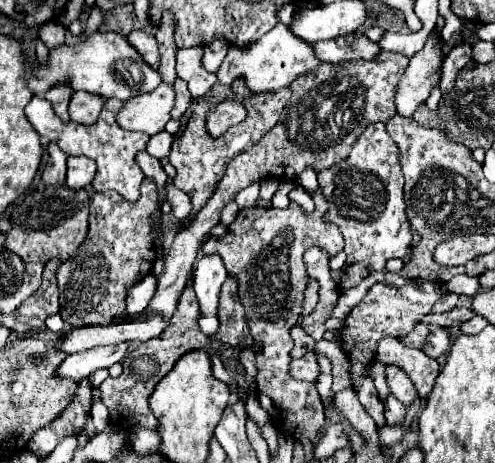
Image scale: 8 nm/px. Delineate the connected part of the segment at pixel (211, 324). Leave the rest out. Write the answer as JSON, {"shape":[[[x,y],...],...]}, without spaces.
{"shape":[[[216,254],[202,256],[194,268],[194,292],[200,302],[200,330],[214,338],[220,330],[220,320],[216,318],[220,286],[226,282],[228,272],[224,270],[224,260]]]}

